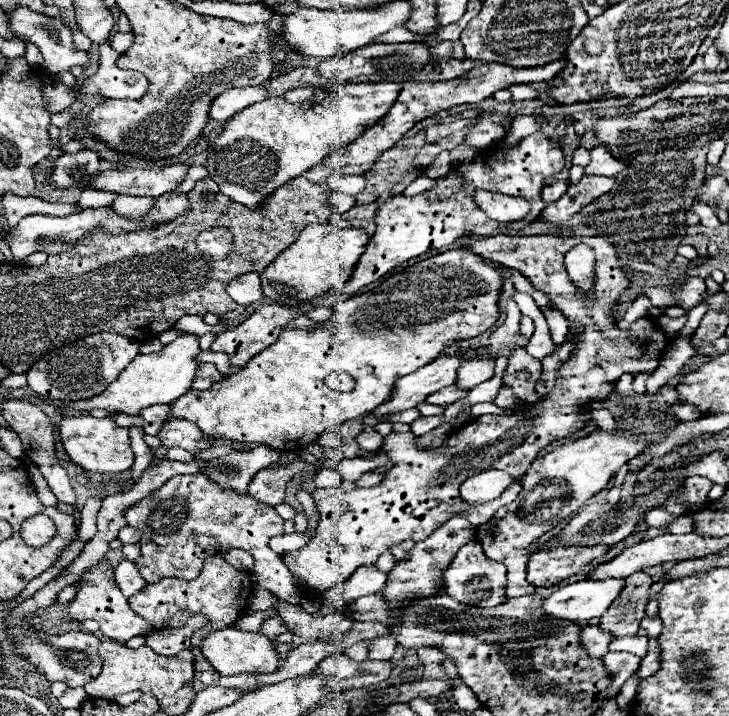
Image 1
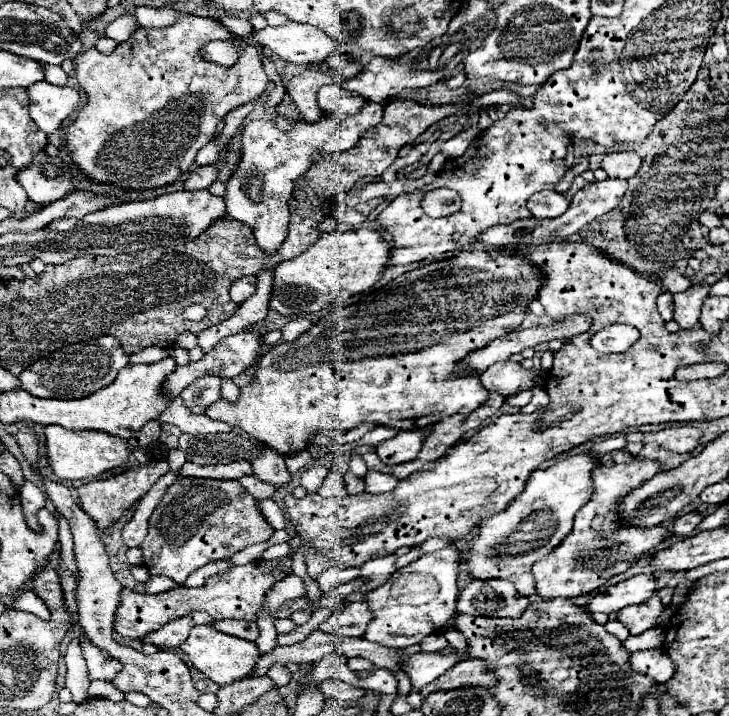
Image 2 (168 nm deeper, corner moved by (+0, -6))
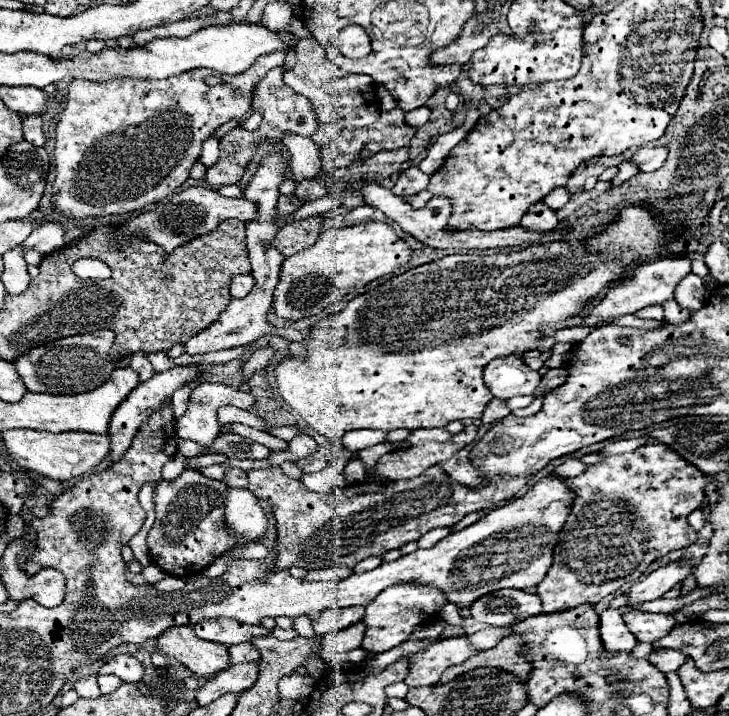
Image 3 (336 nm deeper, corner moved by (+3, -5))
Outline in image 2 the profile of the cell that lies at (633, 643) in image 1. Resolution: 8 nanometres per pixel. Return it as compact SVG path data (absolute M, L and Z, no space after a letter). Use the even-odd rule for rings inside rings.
M652 628L642 632L640 636L628 636L626 642L622 642L622 646L628 652L636 652L636 650L648 650L648 648L658 648L664 644L664 630L662 628Z

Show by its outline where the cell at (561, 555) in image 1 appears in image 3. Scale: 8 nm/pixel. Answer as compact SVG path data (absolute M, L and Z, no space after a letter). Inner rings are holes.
M645 443L633 453L607 457L601 463L589 465L581 475L571 477L567 485L577 493L575 501L583 501L581 505L573 503L573 507L585 509L567 517L563 529L559 531L553 565L543 581L537 585L537 595L543 601L543 613L561 613L585 603L595 605L603 597L621 591L623 585L635 583L659 557L697 541L697 531L689 527L687 517L703 505L705 477L677 451L663 443Z

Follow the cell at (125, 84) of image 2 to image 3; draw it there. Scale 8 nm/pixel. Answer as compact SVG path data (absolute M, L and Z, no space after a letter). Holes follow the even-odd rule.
M279 31L278 32L287 45L287 49L283 51L273 51L273 53L267 53L263 57L259 57L251 69L237 74L237 75L225 75L216 71L212 71L209 68L197 68L189 71L185 71L183 75L177 75L177 77L171 77L171 79L117 79L117 81L107 81L107 83L91 83L91 81L73 81L69 87L67 87L67 105L65 109L61 111L59 115L59 121L55 125L55 151L53 151L53 161L55 161L55 183L53 183L53 209L57 213L61 213L63 217L69 217L69 219L85 219L85 217L103 217L103 215L121 215L121 213L131 213L131 211L139 211L151 203L159 203L163 201L165 197L169 197L177 187L181 187L187 177L189 177L189 171L193 167L193 163L199 159L201 155L201 149L203 149L203 141L209 139L215 129L219 129L223 123L231 121L231 119L241 119L245 117L249 111L251 111L251 91L255 87L255 83L259 79L263 79L263 75L273 69L273 67L279 67L283 65L285 61L285 55L287 55L290 49L290 40L293 39L291 31ZM207 75L215 75L217 79L221 79L217 85L209 87L203 83L203 79Z

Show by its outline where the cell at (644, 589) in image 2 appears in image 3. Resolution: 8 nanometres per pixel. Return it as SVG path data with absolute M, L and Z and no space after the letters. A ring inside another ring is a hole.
M669 563L659 567L657 571L639 579L631 587L631 591L627 593L631 597L629 607L663 597L667 591L671 591L677 583L685 581L689 575L691 575L691 563Z

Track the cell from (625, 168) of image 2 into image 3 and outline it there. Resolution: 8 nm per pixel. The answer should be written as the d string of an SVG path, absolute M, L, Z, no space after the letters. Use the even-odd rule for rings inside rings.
M661 145L659 147L641 147L631 157L631 161L635 161L641 171L657 171L659 167L663 167L667 155L669 155L669 149L661 147Z

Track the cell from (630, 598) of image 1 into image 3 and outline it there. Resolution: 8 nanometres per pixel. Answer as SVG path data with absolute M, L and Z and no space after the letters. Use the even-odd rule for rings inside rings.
M629 611L623 615L629 631L637 637L641 643L653 643L675 627L675 619L671 615L655 615L655 613L641 613L641 611Z

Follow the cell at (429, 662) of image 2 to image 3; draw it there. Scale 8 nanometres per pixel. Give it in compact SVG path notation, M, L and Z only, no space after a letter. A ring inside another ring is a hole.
M485 627L483 631L477 631L473 635L469 635L469 641L479 649L493 649L501 639L505 639L507 635L511 635L513 631L509 627Z

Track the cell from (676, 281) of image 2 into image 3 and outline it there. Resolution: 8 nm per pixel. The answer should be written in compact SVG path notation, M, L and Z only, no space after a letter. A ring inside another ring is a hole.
M663 257L663 259L657 259L657 261L651 261L651 263L643 263L639 267L635 267L625 283L619 283L615 287L611 287L607 291L607 295L593 307L591 315L587 317L587 325L597 325L605 319L615 319L615 317L623 317L627 313L635 313L643 307L649 307L649 305L661 305L669 299L673 299L673 291L677 287L677 283L691 273L691 259L689 257L677 257L677 259L671 259L671 257Z

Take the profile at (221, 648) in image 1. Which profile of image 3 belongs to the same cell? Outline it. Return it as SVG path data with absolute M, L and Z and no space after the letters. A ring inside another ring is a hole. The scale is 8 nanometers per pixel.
M171 627L157 637L157 649L165 655L175 657L181 665L189 667L195 675L209 677L223 667L229 667L227 647L219 647L219 643L203 641L193 633L191 627Z

